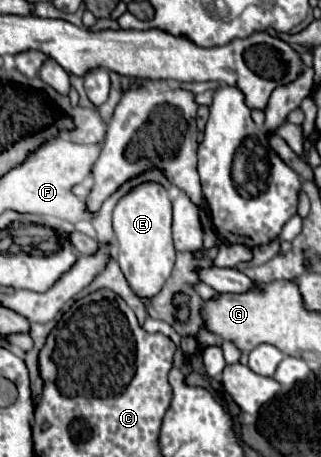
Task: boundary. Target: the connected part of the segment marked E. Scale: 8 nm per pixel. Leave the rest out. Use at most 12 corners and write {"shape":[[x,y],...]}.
{"shape":[[147,182],[113,212],[117,260],[139,298],[175,264],[171,200]]}

